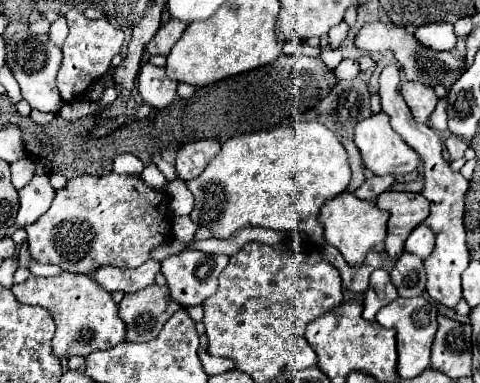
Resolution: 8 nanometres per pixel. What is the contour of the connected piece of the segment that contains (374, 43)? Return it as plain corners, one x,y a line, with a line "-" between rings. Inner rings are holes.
375,21
375,23
369,23
369,25
363,25
361,31
357,33
355,37
355,45
359,49
365,49
365,51
383,51
383,49
391,49
395,53
395,59
401,63
401,67
407,67
407,79
409,81
419,81
419,83
425,83
425,85
445,85
447,89
451,89
451,85
461,77
463,73
463,65
461,61
453,55
453,53
435,53
435,51
429,51
425,47
421,47
413,35
407,35
407,31
403,27
393,27
389,29
385,23
381,21

